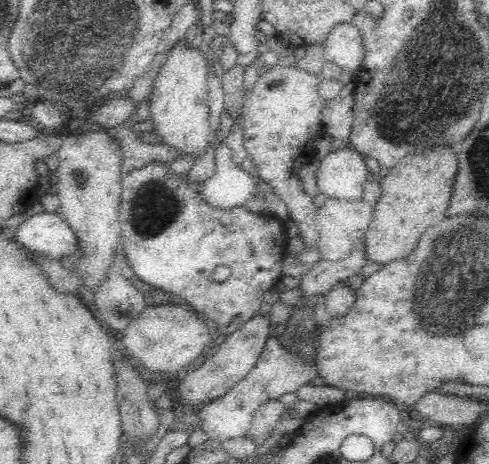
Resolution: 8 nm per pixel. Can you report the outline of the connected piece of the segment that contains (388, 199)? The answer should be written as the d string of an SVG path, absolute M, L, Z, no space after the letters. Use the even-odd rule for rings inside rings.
M442 146L403 156L396 166L381 174L381 194L372 206L372 224L361 240L368 262L386 266L412 255L422 234L430 226L438 226L444 218L456 172L458 160L454 150Z

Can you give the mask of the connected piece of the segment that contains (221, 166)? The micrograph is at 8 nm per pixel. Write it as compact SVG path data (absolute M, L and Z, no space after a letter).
M219 140L214 151L216 173L200 182L196 193L205 204L214 208L234 210L236 207L246 206L252 196L252 172L245 171L241 165L233 162L232 152L224 140Z

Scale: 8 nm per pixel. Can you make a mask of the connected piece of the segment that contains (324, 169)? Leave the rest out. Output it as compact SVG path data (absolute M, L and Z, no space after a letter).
M354 149L331 150L320 163L318 188L327 199L356 202L363 198L369 169Z

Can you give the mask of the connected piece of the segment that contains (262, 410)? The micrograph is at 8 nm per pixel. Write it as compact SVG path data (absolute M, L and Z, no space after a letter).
M274 399L262 404L257 410L248 432L257 447L266 442L272 435L279 420L285 416L287 409L288 407L284 403Z

